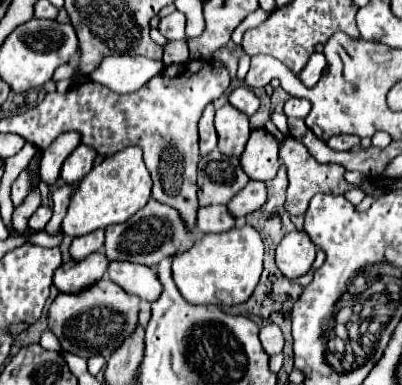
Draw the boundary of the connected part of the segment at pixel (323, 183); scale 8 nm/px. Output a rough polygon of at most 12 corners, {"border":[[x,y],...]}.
{"border":[[283,136],[285,210],[303,216],[317,192],[353,188],[339,164],[319,164],[293,136]]}

